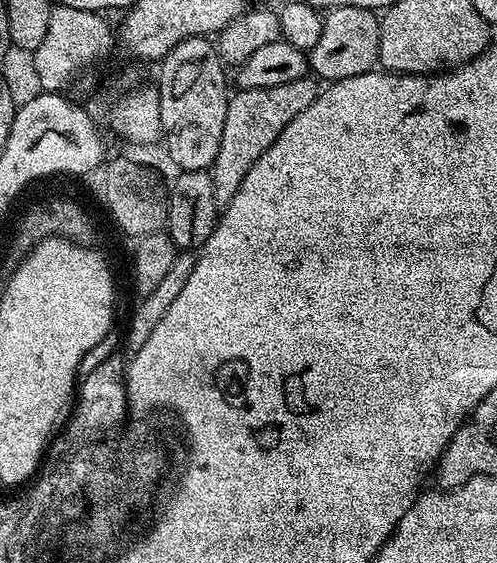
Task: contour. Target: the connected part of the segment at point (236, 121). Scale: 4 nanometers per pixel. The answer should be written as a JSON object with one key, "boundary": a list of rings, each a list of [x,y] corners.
{"boundary":[[[308,76],[301,80],[293,80],[293,84],[277,84],[277,88],[253,88],[239,90],[227,99],[225,112],[225,132],[221,132],[221,148],[217,148],[217,160],[210,168],[213,180],[213,196],[219,207],[225,207],[233,196],[237,196],[237,188],[241,188],[241,180],[245,180],[245,172],[253,168],[253,164],[263,155],[265,148],[281,136],[281,132],[293,120],[293,116],[301,116],[313,100],[317,100],[320,83]]]}

